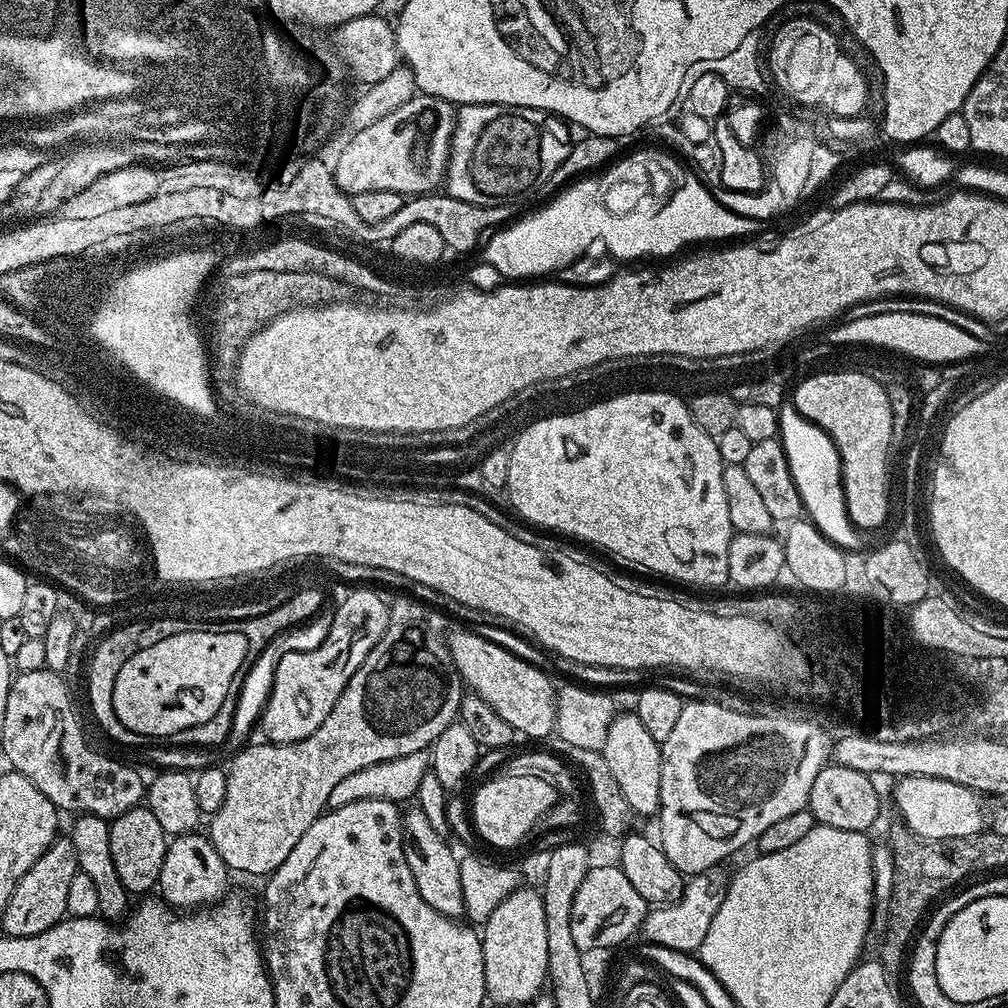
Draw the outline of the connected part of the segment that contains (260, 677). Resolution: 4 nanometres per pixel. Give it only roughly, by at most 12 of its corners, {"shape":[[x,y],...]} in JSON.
{"shape":[[334,610],[280,633],[241,677],[227,745],[249,741],[287,652],[325,640]]}

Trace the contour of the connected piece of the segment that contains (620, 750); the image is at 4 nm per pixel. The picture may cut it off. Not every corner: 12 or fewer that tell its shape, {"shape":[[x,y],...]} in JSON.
{"shape":[[613,715],[606,766],[637,817],[660,810],[660,745]]}

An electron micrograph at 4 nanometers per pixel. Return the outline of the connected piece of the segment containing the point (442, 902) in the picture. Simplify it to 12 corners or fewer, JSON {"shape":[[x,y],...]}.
{"shape":[[417,807],[403,813],[418,894],[464,916],[461,857]]}

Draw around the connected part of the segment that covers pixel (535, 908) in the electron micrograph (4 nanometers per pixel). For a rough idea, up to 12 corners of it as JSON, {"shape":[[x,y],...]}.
{"shape":[[515,888],[482,926],[484,990],[527,1006],[548,980],[546,910]]}

